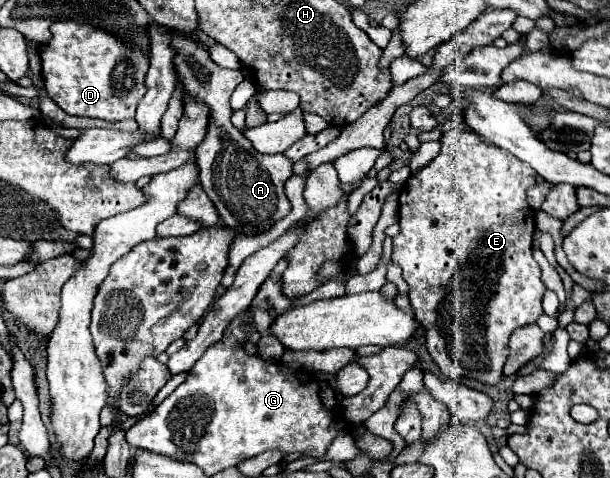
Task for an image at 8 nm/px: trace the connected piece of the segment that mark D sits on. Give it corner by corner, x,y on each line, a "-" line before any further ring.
56,22
52,24
50,32
54,38
38,48
38,54
42,58
42,76
44,76
46,94
70,116
102,119
108,122
134,118
136,106
146,94
146,86
144,86
144,76
148,72
146,56
138,50
120,44
112,34
108,36
108,32
102,32
88,24

